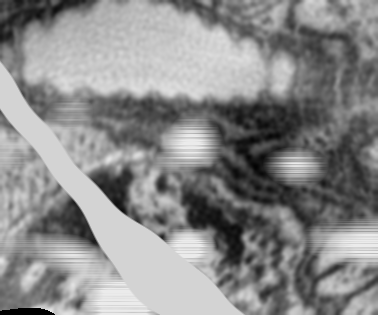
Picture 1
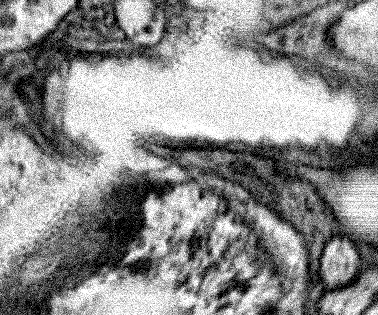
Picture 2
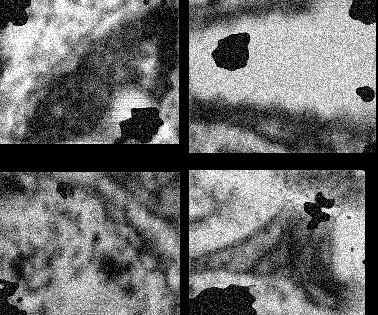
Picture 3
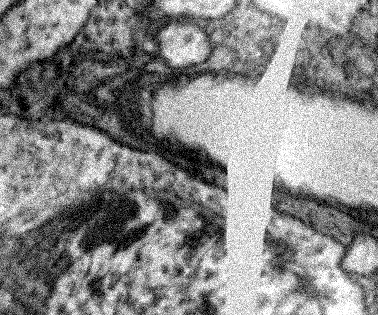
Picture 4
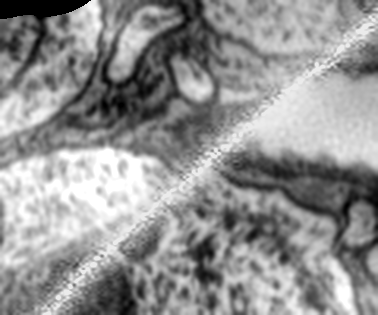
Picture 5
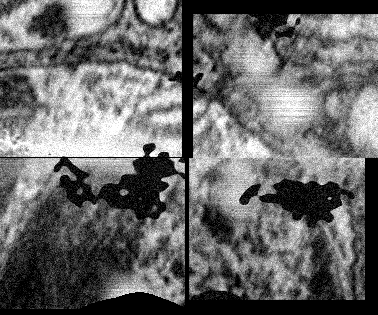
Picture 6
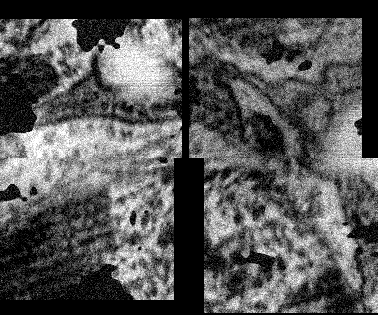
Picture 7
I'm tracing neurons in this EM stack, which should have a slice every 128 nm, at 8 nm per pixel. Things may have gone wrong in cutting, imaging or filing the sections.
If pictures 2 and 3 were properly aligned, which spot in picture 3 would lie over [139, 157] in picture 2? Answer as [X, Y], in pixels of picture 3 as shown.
[204, 143]

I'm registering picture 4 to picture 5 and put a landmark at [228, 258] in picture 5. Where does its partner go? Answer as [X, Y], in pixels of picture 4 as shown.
[190, 255]

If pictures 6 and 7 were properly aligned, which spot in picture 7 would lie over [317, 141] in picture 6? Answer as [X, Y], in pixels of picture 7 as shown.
[285, 150]

